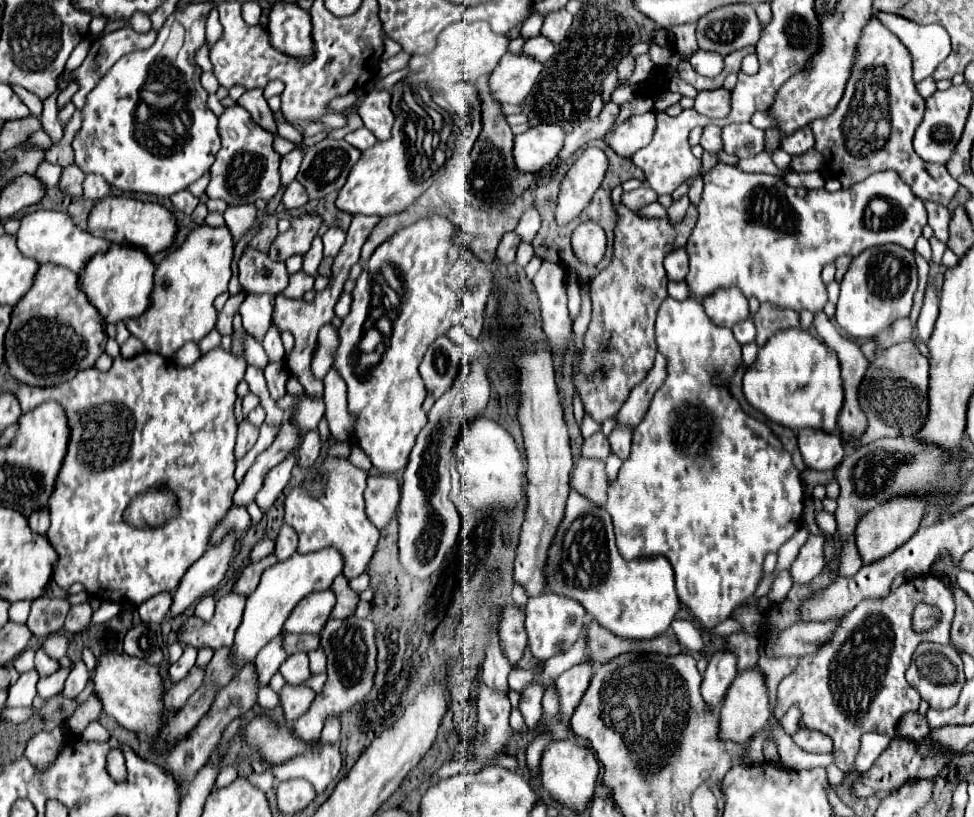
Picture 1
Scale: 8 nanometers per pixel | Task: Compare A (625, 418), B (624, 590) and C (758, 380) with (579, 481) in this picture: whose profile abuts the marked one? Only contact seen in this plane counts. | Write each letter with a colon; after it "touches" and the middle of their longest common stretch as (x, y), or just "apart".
A: apart
B: touches (586, 498)
C: apart

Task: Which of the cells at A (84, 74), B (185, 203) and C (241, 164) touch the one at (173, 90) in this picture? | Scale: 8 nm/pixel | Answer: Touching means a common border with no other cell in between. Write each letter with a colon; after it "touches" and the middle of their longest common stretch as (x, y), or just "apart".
A: touches (112, 67)
B: touches (178, 192)
C: touches (220, 144)

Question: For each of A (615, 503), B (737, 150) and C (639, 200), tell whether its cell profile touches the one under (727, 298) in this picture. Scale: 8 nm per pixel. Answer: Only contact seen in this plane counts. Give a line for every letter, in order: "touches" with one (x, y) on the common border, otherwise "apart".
A: touches (710, 318)
B: apart
C: apart

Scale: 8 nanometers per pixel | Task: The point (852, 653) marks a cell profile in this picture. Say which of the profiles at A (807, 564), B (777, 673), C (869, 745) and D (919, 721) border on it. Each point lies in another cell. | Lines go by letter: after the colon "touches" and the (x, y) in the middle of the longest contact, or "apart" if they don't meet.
A: apart
B: touches (780, 682)
C: touches (859, 743)
D: touches (901, 719)

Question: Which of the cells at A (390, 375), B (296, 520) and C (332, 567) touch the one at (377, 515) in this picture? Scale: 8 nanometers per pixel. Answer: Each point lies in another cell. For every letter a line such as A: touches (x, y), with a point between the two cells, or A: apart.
A: touches (384, 473)
B: touches (365, 507)
C: apart

